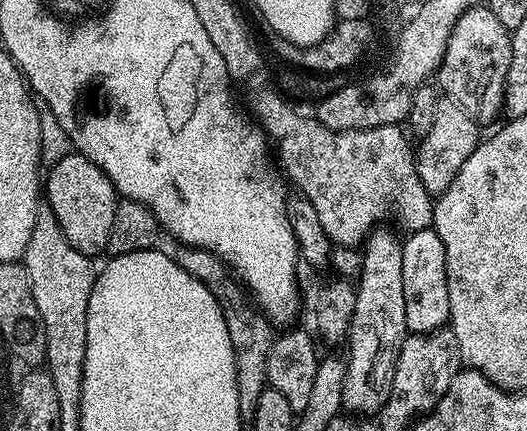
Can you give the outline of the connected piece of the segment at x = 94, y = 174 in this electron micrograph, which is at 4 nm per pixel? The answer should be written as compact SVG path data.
M73 152L69 156L65 156L65 160L57 160L57 164L46 171L46 205L53 212L53 216L57 216L57 224L61 224L61 232L65 232L65 240L69 240L69 244L73 244L73 248L77 248L77 252L96 256L95 254L102 255L106 251L109 228L113 228L116 201L115 185L109 180L109 176L105 172L101 172L101 168L89 161L83 154Z

